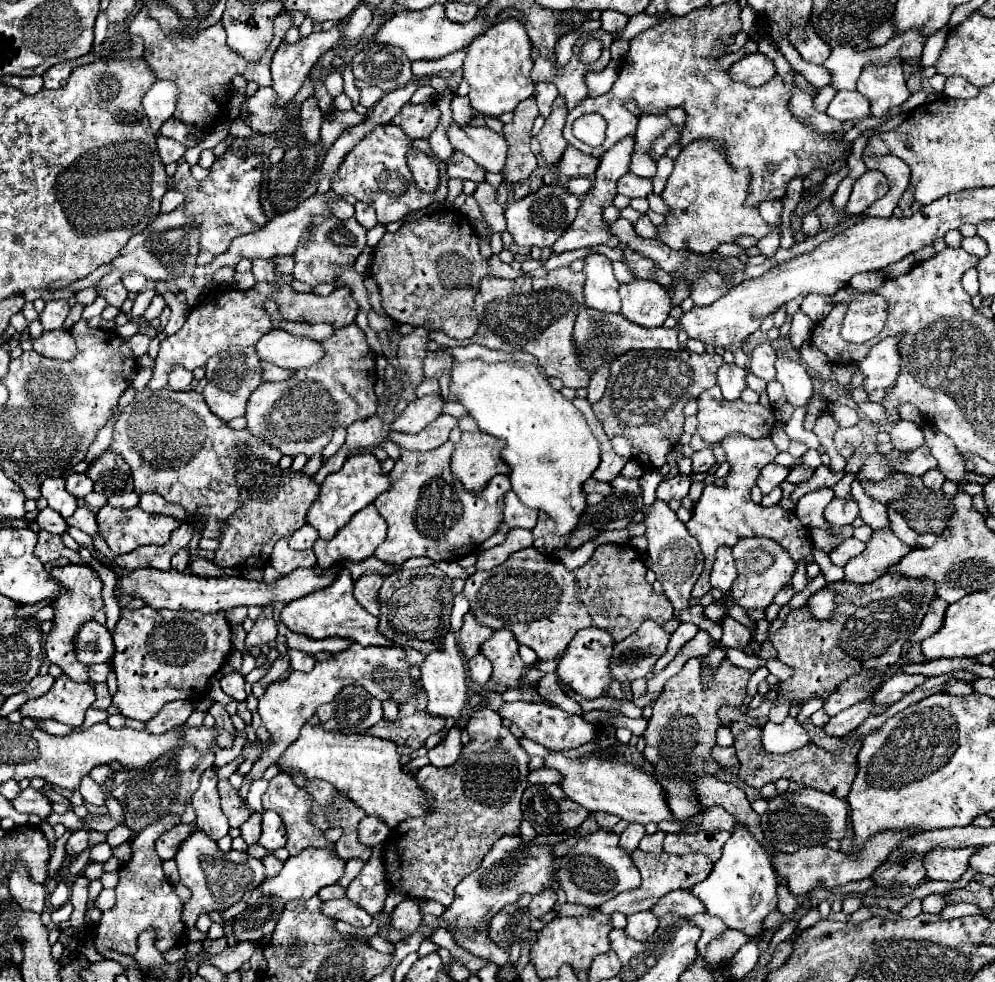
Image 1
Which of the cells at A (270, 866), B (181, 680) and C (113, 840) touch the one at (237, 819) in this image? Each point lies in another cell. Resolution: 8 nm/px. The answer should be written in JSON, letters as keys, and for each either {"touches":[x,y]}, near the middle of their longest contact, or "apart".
{"A":"apart","B":"apart","C":"apart"}

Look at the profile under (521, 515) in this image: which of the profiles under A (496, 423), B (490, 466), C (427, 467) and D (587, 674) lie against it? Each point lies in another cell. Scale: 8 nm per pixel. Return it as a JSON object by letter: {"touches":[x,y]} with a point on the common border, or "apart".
{"A":{"touches":[523,502]},"B":"apart","C":{"touches":[503,504]},"D":"apart"}

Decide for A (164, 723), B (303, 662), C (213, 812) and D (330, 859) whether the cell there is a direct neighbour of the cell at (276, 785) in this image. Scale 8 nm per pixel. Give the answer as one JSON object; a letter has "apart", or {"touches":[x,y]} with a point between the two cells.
{"A":"apart","B":"apart","C":"apart","D":{"touches":[311,846]}}

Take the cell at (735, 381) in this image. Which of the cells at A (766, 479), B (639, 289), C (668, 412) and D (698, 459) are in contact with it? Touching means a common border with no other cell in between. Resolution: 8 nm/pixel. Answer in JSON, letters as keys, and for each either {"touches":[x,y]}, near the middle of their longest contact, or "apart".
{"A":"apart","B":"apart","C":{"touches":[716,373]},"D":"apart"}

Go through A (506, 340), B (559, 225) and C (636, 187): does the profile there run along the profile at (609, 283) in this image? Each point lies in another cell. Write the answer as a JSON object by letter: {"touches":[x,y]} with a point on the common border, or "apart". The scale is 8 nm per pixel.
{"A":{"touches":[583,289]},"B":"apart","C":"apart"}

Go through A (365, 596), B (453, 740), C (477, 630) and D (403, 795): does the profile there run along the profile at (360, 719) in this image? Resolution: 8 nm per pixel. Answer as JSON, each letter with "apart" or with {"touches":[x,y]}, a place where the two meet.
{"A":"apart","B":"apart","C":"apart","D":{"touches":[341,732]}}

